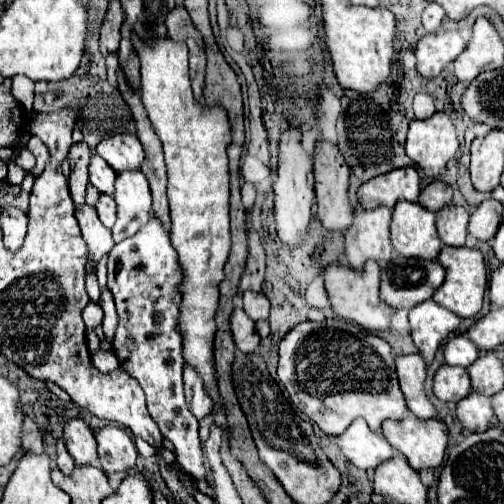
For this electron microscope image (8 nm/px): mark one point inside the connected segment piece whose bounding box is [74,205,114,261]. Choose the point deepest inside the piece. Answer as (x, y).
(99, 240)

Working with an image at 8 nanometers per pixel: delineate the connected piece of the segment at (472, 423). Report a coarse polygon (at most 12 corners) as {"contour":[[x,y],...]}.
{"contour":[[470,393],[456,405],[468,431],[486,431],[494,421],[490,397]]}

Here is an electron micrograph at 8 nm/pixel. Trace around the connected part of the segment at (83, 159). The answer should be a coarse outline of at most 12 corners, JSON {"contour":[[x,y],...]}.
{"contour":[[84,141],[68,153],[68,185],[76,205],[84,203],[92,151]]}

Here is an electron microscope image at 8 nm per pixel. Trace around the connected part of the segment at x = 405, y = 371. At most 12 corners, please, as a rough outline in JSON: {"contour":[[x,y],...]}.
{"contour":[[418,353],[396,359],[408,409],[420,419],[436,417],[424,393],[424,359]]}

